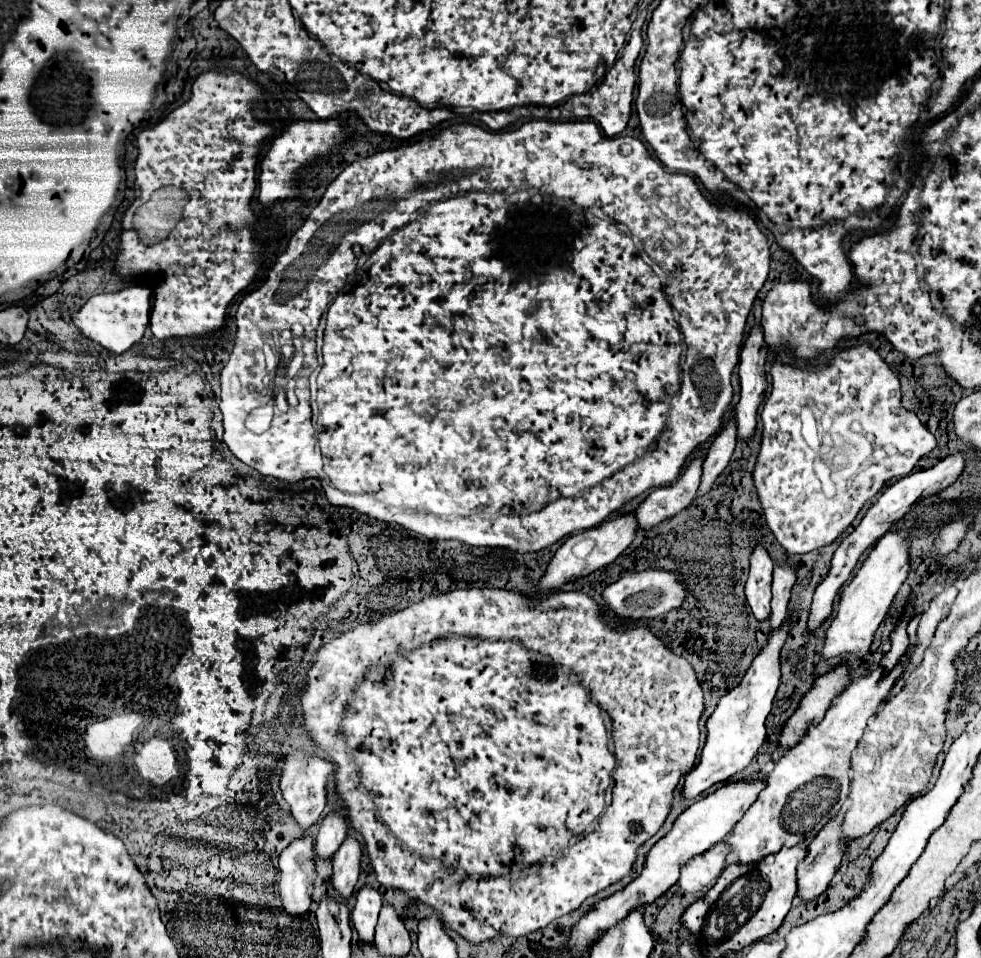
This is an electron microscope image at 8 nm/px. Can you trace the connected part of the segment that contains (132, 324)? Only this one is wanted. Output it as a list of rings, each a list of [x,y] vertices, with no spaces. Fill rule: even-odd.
[[[129,286],[119,292],[91,296],[77,312],[71,314],[71,322],[73,326],[79,328],[83,338],[97,342],[111,354],[121,354],[143,338],[149,326],[149,316],[151,316],[151,288]]]

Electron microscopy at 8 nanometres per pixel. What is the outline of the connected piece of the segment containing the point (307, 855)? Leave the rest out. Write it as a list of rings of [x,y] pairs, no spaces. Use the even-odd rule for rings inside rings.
[[[303,836],[293,840],[279,856],[279,894],[289,914],[305,914],[311,906],[315,870],[315,840]]]

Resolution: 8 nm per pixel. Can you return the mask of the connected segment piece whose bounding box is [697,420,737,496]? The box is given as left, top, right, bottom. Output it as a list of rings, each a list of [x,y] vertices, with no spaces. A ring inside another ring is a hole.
[[[731,420],[731,422],[725,424],[723,430],[717,434],[717,438],[713,440],[713,444],[711,444],[711,448],[709,448],[705,460],[703,460],[701,484],[699,484],[697,496],[705,496],[705,494],[713,488],[717,476],[719,476],[719,474],[725,470],[725,466],[729,464],[729,458],[731,458],[731,454],[733,454],[735,442],[737,442],[737,438],[735,438],[735,428],[733,428],[733,420]]]

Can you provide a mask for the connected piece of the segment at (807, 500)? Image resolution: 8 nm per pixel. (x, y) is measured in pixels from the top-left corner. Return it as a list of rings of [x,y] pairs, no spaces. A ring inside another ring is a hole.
[[[863,344],[843,350],[827,366],[795,368],[775,362],[771,368],[771,394],[763,404],[763,440],[753,470],[755,486],[769,488],[759,494],[767,526],[787,554],[805,554],[833,542],[857,516],[861,506],[871,500],[879,488],[913,466],[935,448],[935,436],[921,424],[915,412],[901,406],[901,388],[893,370],[879,354]],[[809,408],[817,438],[809,440],[803,426],[803,410]]]

